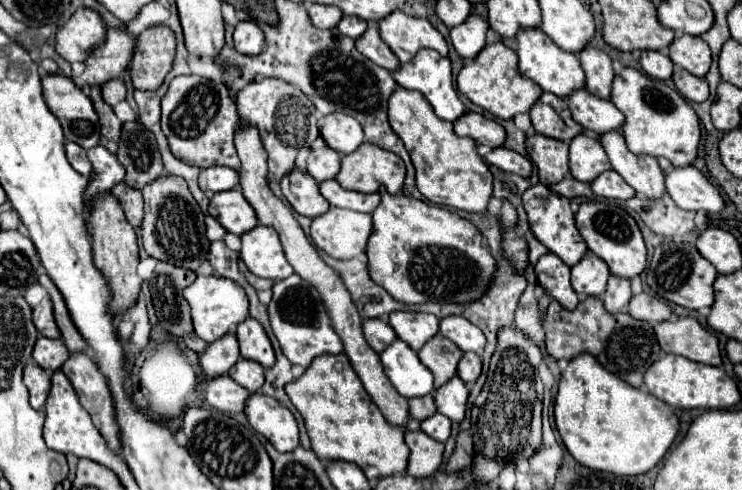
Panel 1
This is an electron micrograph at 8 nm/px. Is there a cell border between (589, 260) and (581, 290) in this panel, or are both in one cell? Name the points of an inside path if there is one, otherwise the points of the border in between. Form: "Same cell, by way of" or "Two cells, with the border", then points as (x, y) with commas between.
Same cell, by way of (578, 287)

